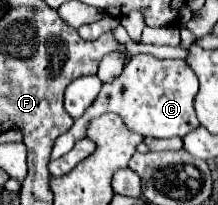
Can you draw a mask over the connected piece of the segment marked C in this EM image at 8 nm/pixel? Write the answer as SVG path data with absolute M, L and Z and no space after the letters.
M137 53L125 63L123 73L117 79L103 83L101 93L97 95L93 105L85 111L81 121L73 123L73 127L67 133L57 137L51 159L59 159L61 155L69 153L75 141L79 137L85 137L87 121L103 113L117 113L131 131L143 137L175 137L175 135L185 137L185 133L201 125L193 109L197 89L199 89L197 75L189 65L185 65L183 59L157 59L147 53Z

